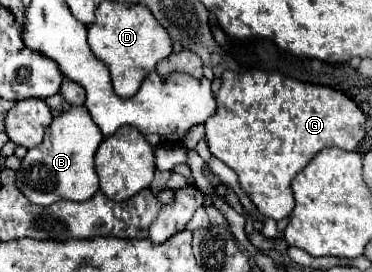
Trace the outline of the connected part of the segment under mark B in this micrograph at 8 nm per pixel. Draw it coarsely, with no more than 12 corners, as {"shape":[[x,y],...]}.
{"shape":[[85,107],[53,117],[17,187],[31,203],[99,189],[101,129]]}

